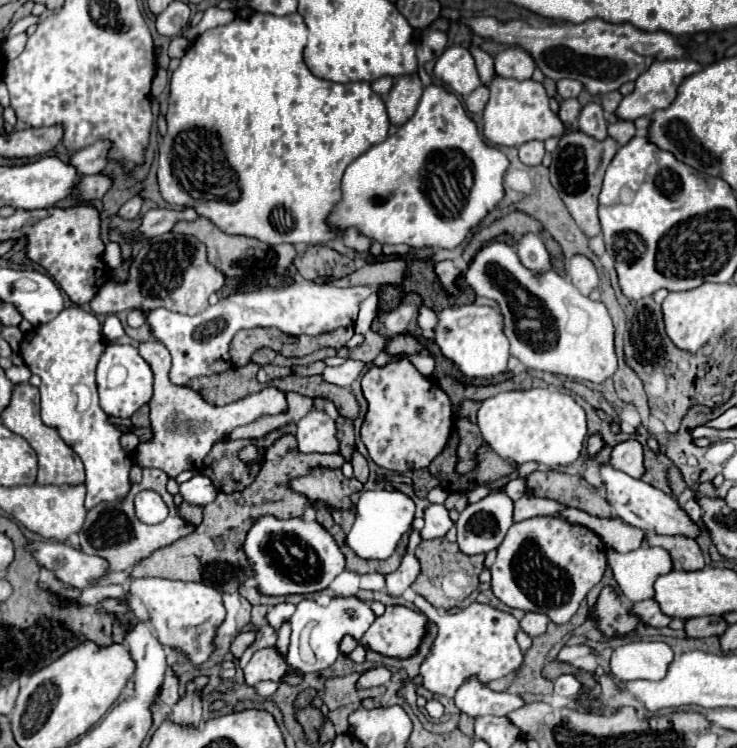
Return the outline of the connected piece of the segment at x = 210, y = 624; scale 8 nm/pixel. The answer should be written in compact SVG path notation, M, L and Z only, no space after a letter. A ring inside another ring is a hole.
M135 578L129 584L129 592L133 596L139 596L141 602L145 604L151 624L163 646L171 646L177 652L183 652L183 656L187 656L191 664L195 666L211 658L211 654L215 652L213 640L227 614L219 590L199 582L179 582L179 580L165 580L165 578Z

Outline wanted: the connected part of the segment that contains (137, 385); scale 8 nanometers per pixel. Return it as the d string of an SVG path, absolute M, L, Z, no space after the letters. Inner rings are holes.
M107 344L105 354L97 364L97 388L101 398L101 408L111 418L131 418L141 406L149 404L153 398L153 370L141 358L137 348Z

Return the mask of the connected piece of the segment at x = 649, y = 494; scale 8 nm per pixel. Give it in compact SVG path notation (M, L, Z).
M603 466L601 468L601 478L605 484L605 492L607 492L607 500L611 504L611 512L613 516L621 518L623 522L641 528L645 532L655 532L655 534L667 534L667 536L685 536L685 538L697 538L703 530L701 526L697 526L689 514L677 504L677 500L669 494L665 494L663 490L657 490L649 484L645 484L643 480L635 480L619 470L613 470L611 466Z

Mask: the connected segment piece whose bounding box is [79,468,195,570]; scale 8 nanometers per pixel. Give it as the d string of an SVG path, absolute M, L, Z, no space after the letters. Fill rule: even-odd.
M145 468L141 484L133 484L129 496L123 502L101 502L99 506L95 506L93 510L87 512L87 522L83 524L83 530L79 532L79 538L81 538L81 550L85 554L95 554L95 556L107 558L111 570L129 570L131 566L137 566L141 560L149 558L155 550L171 546L173 542L177 542L179 538L191 534L193 530L195 530L195 526L187 524L177 514L177 508L173 504L173 496L163 486L163 470ZM143 490L155 490L155 492L159 492L163 496L165 504L169 506L169 516L161 524L149 526L149 524L143 524L137 518L133 500Z

